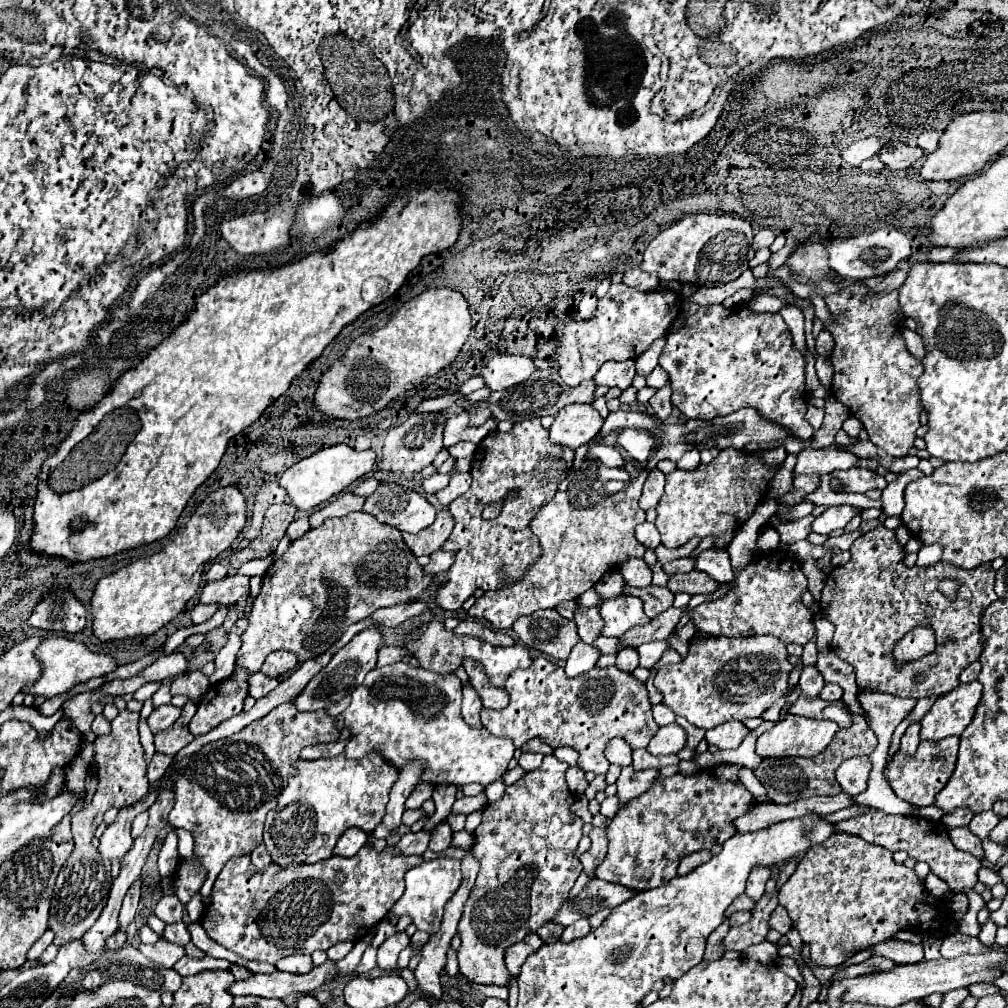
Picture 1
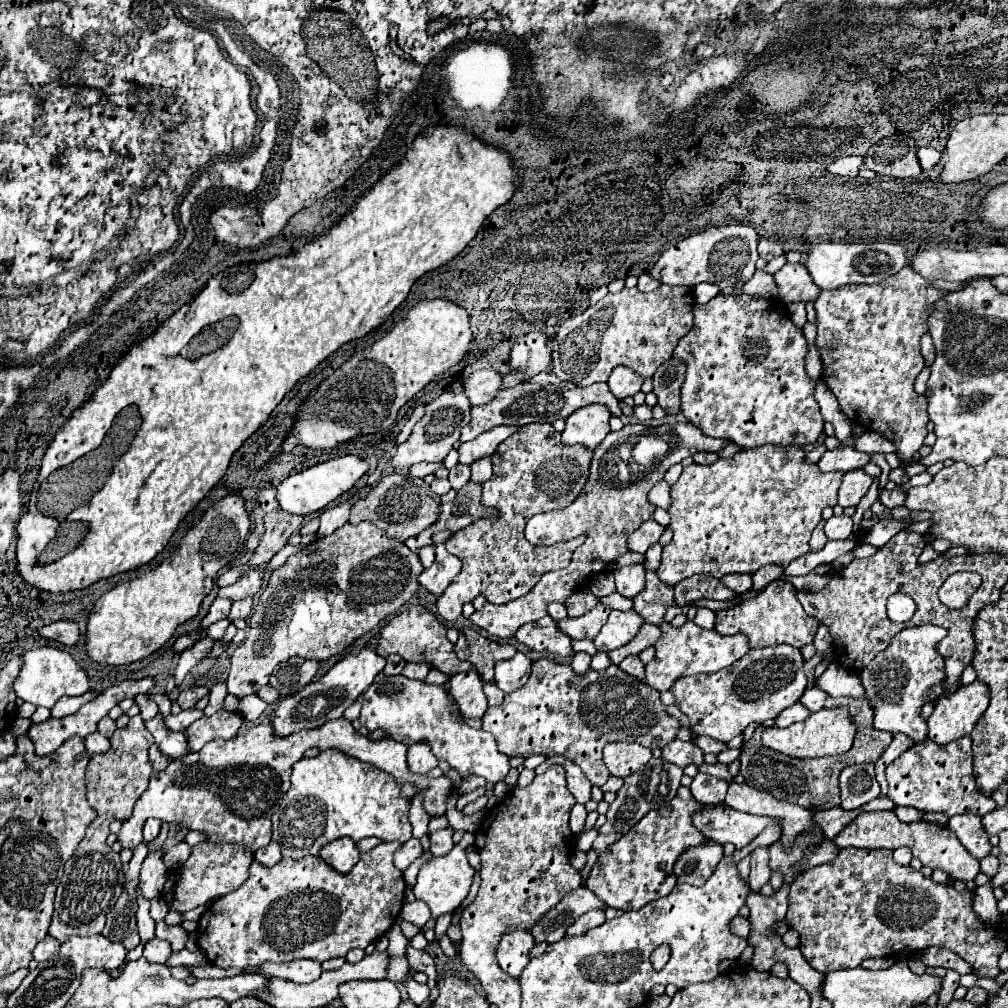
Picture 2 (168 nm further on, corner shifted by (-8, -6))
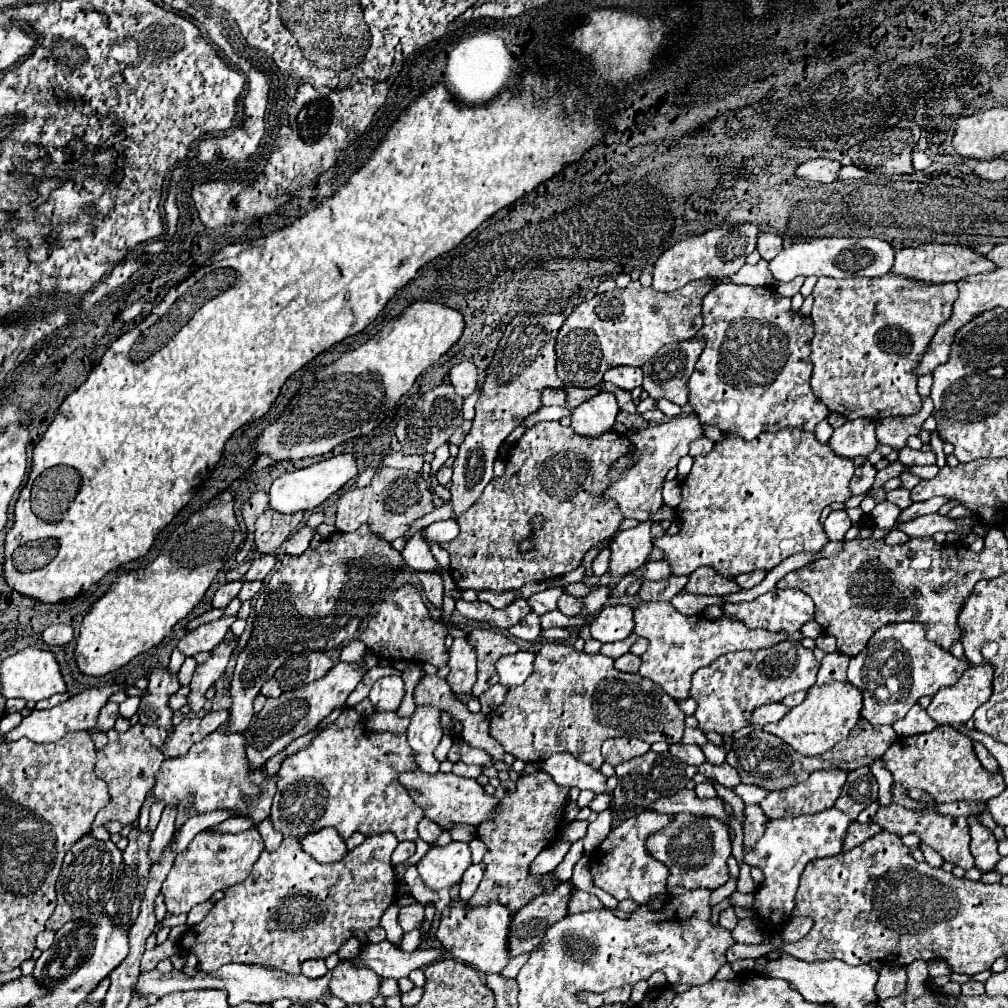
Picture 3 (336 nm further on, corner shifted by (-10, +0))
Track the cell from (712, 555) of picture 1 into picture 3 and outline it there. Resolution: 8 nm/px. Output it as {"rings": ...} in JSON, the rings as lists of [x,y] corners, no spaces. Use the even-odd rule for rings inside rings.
{"rings":[[[758,569],[758,571],[752,571],[752,573],[742,573],[742,575],[738,575],[736,581],[738,581],[738,585],[740,585],[742,589],[752,589],[752,587],[758,585],[764,577],[766,577],[766,571]]]}

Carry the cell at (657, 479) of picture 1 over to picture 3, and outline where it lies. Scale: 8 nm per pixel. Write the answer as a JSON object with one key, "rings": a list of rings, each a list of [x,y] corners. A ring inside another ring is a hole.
{"rings":[[[666,481],[664,483],[664,505],[676,509],[680,505],[680,481]]]}

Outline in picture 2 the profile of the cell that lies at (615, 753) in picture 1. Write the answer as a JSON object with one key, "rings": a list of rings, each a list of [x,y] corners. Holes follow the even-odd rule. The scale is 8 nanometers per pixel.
{"rings":[[[618,741],[618,743],[608,743],[604,747],[604,763],[608,765],[608,771],[616,777],[628,777],[636,773],[650,761],[650,757],[652,751],[638,743]]]}

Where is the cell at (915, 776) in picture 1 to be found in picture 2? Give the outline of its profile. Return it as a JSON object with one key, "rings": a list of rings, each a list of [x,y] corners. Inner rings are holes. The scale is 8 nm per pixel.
{"rings":[[[970,737],[952,741],[948,745],[936,745],[930,739],[924,743],[912,745],[898,759],[894,759],[886,767],[888,779],[888,797],[896,805],[916,807],[924,813],[940,811],[948,817],[958,813],[974,813],[986,815],[996,809],[992,799],[984,799],[984,795],[976,793],[976,783],[972,779],[972,741]]]}

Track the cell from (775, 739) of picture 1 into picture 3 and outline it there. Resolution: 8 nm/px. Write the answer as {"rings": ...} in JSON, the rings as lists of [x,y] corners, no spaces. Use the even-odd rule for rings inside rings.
{"rings":[[[830,681],[826,685],[814,685],[806,695],[804,703],[790,709],[786,717],[782,717],[778,723],[766,725],[764,729],[780,737],[784,743],[788,743],[794,751],[802,755],[820,755],[830,747],[834,747],[838,741],[848,737],[848,733],[860,719],[860,709],[862,709],[862,693],[852,683]]]}

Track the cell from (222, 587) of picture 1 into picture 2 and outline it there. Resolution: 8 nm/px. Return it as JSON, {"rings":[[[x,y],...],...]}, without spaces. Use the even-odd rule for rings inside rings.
{"rings":[[[252,571],[248,575],[242,575],[234,585],[218,589],[218,597],[226,597],[230,601],[240,601],[244,597],[254,595],[260,589],[260,583],[262,583],[262,573]]]}

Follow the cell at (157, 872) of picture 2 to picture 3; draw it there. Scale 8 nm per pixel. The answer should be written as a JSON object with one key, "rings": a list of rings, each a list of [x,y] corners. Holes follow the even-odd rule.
{"rings":[[[166,805],[164,813],[162,813],[162,819],[154,831],[154,837],[152,837],[152,845],[150,845],[150,857],[152,857],[152,863],[158,861],[162,849],[168,845],[168,841],[172,839],[174,835],[174,819],[176,819],[176,805]]]}

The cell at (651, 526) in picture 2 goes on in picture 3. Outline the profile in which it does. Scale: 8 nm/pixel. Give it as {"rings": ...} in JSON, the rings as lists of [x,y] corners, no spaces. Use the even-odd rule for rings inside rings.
{"rings":[[[644,521],[634,529],[620,531],[616,539],[610,543],[610,581],[608,581],[608,595],[614,593],[620,579],[638,567],[642,567],[646,561],[650,561],[652,553],[652,537],[650,537],[650,525],[652,521]]]}

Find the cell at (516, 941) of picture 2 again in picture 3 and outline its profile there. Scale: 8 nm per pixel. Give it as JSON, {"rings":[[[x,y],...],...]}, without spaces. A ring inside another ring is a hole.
{"rings":[[[460,897],[452,899],[450,905],[444,909],[438,929],[434,933],[432,933],[432,923],[424,919],[418,927],[420,939],[440,941],[442,945],[446,945],[446,949],[450,949],[450,957],[456,957],[462,963],[468,963],[482,973],[500,973],[510,959],[508,949],[506,949],[506,933],[508,933],[508,925],[514,913],[498,901],[490,901],[488,905],[478,905],[472,909],[466,909],[466,905],[468,901],[462,901]]]}

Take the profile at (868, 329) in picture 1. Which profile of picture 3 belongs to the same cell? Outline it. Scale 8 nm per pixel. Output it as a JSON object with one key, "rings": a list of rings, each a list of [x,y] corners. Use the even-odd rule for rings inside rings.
{"rings":[[[884,275],[884,277],[852,277],[852,279],[832,279],[818,277],[814,287],[814,307],[812,321],[816,335],[812,339],[810,361],[814,365],[810,387],[812,393],[828,407],[828,411],[838,413],[846,419],[866,417],[878,421],[884,417],[912,415],[920,411],[922,399],[916,391],[914,369],[922,359],[922,351],[930,343],[934,329],[950,317],[954,297],[958,297],[956,283],[944,285],[918,285],[902,277]]]}

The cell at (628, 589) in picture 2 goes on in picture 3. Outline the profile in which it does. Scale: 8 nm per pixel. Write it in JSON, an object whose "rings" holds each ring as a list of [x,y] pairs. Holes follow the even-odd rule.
{"rings":[[[600,587],[600,589],[592,591],[586,599],[582,599],[582,609],[578,615],[596,615],[604,607],[606,601],[608,601],[606,587]]]}

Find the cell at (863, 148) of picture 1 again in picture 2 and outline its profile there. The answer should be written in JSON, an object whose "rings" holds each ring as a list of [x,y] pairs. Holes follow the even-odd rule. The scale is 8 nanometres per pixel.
{"rings":[[[852,155],[852,157],[842,157],[842,159],[834,161],[828,167],[828,171],[838,173],[838,175],[846,175],[846,177],[856,177],[862,165],[864,165],[864,157],[862,155]]]}

